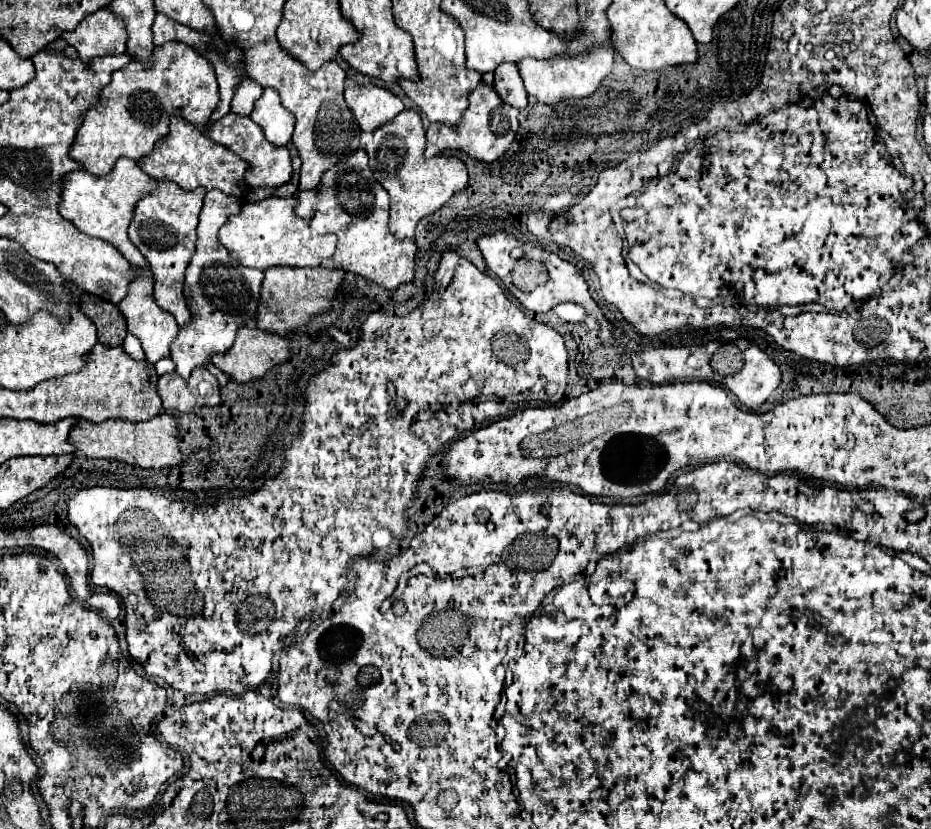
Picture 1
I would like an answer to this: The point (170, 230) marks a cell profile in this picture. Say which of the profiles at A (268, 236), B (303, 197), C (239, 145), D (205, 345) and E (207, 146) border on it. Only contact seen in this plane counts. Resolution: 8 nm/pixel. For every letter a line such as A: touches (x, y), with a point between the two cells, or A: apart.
A: apart
B: apart
C: apart
D: touches (189, 264)
E: touches (180, 187)

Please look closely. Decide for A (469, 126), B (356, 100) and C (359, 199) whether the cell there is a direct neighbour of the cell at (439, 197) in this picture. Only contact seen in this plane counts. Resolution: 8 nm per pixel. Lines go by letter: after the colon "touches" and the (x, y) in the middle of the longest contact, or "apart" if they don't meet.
A: touches (424, 148)
B: touches (389, 121)
C: touches (389, 200)

